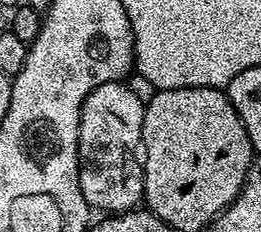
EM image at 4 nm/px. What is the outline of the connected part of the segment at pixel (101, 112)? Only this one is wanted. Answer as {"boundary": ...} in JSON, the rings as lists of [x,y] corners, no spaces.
{"boundary":[[[117,81],[115,83],[107,83],[106,85],[98,85],[98,89],[94,89],[84,98],[82,105],[82,113],[80,114],[80,124],[78,125],[78,153],[80,154],[80,188],[82,189],[82,197],[86,197],[89,208],[96,207],[100,213],[119,213],[121,211],[133,210],[144,198],[144,173],[142,170],[141,160],[138,158],[138,148],[141,146],[140,134],[142,133],[142,121],[144,120],[144,104],[143,98],[139,99],[130,88],[127,82]]]}

